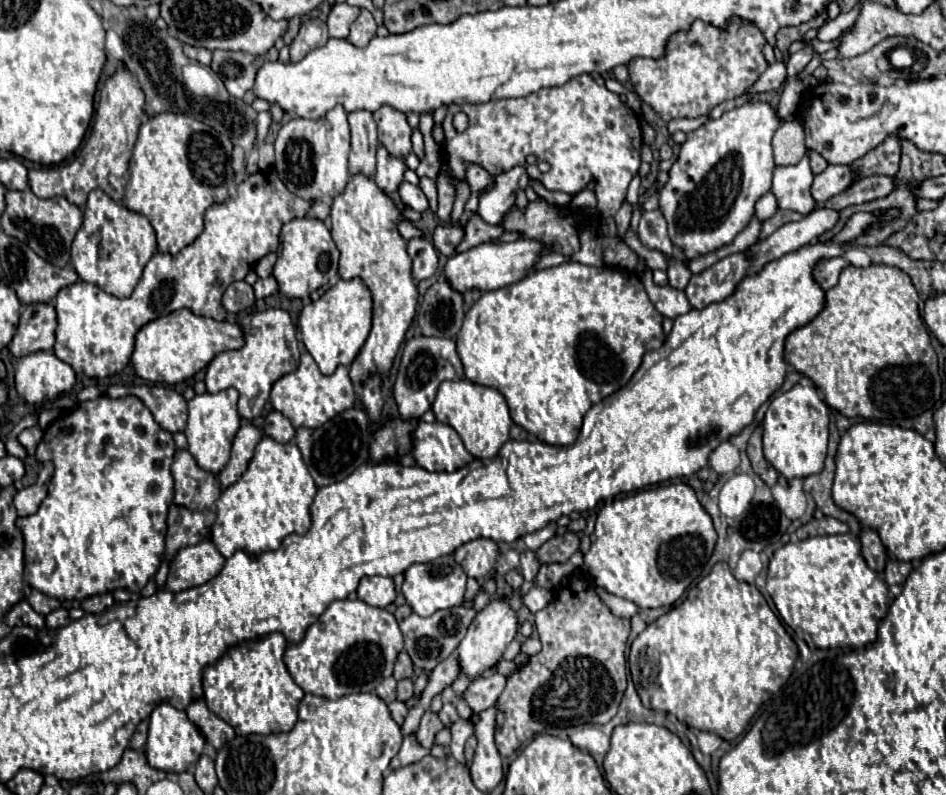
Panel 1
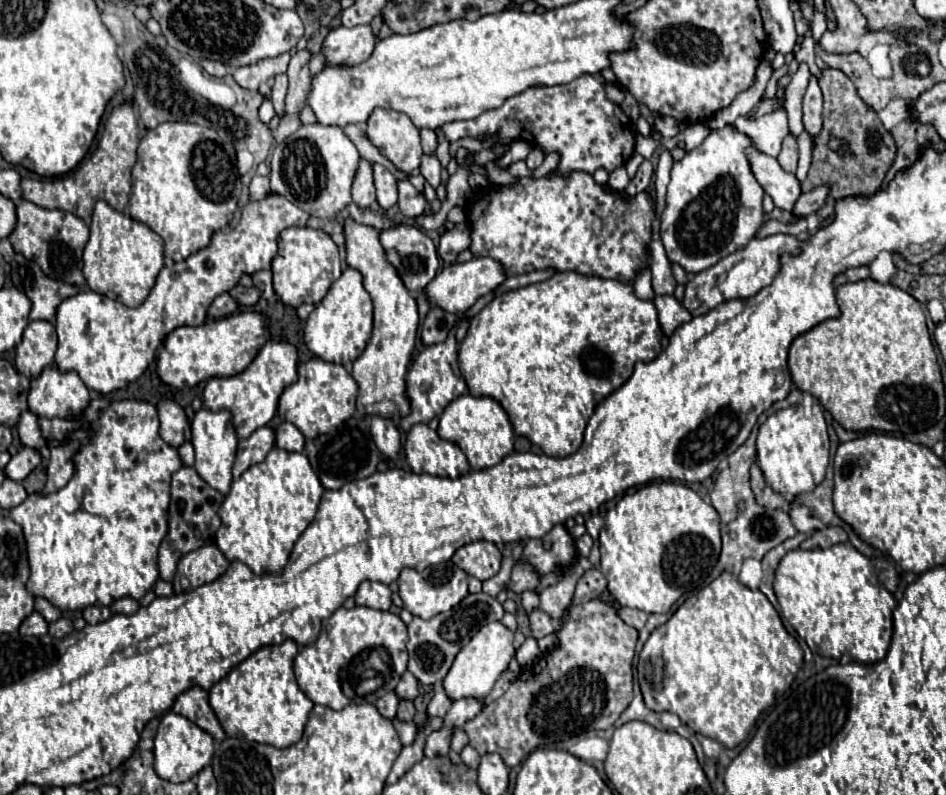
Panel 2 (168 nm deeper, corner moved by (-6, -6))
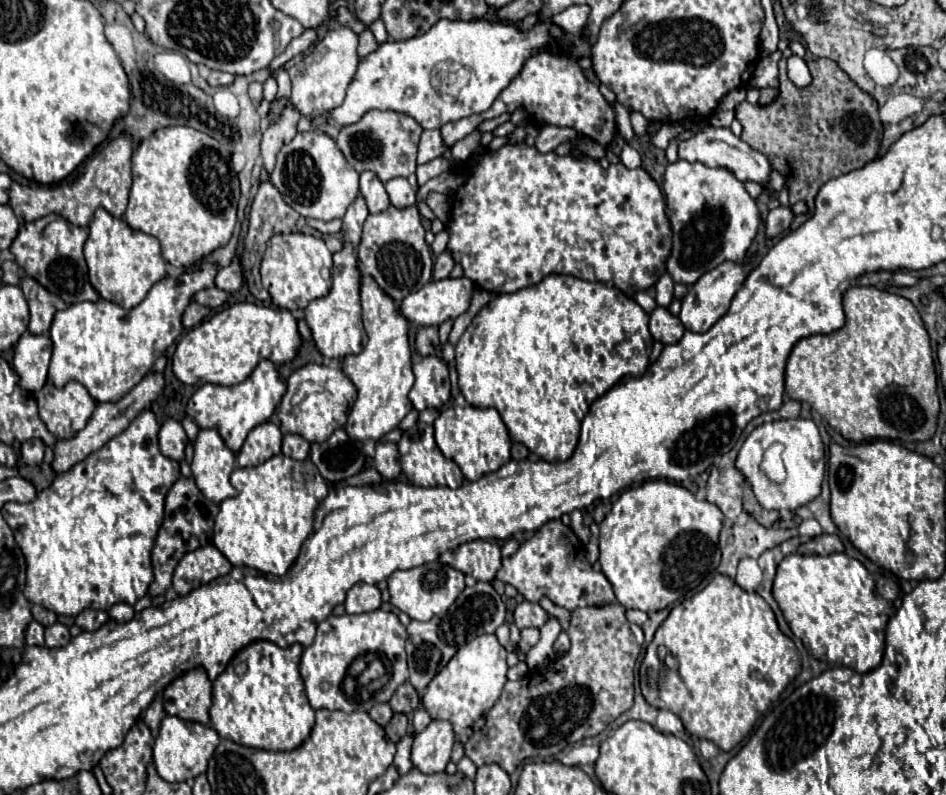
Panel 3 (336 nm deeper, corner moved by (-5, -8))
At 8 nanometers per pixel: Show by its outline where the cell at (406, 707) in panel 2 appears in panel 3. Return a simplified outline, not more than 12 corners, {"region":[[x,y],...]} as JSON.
{"region":[[395,714],[385,726],[391,742],[399,742],[409,726],[405,714]]}

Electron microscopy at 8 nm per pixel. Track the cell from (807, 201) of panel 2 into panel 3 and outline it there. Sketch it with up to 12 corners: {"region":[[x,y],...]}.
{"region":[[779,206],[765,218],[765,236],[783,234],[793,220],[789,208]]}

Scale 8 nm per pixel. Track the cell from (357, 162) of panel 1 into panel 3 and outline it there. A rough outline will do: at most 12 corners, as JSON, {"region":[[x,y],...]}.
{"region":[[363,196],[343,216],[333,288],[305,322],[325,358],[359,354],[361,272],[355,248],[369,212]]}

